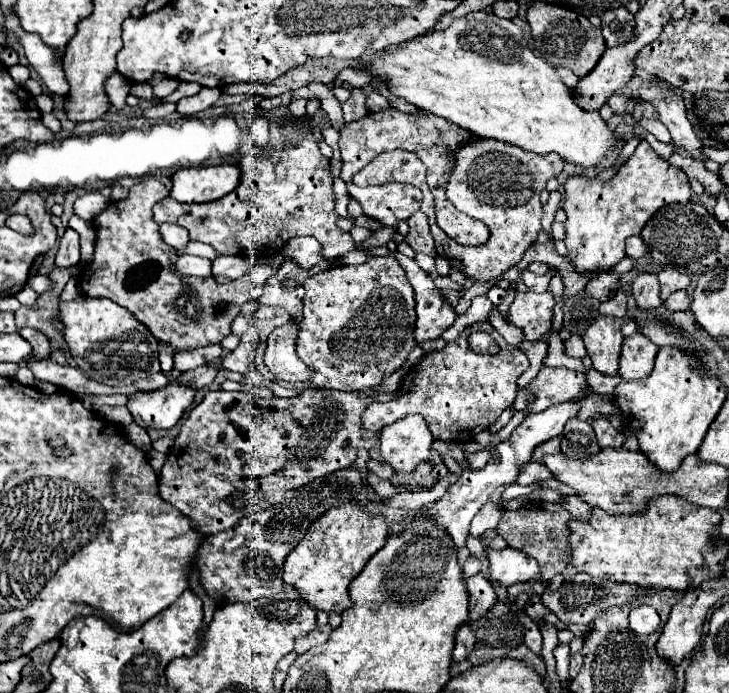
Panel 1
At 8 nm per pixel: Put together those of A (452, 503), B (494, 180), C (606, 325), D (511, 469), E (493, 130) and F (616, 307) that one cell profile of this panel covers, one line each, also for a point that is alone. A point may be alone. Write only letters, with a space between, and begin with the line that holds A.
A D
B
C
E
F

